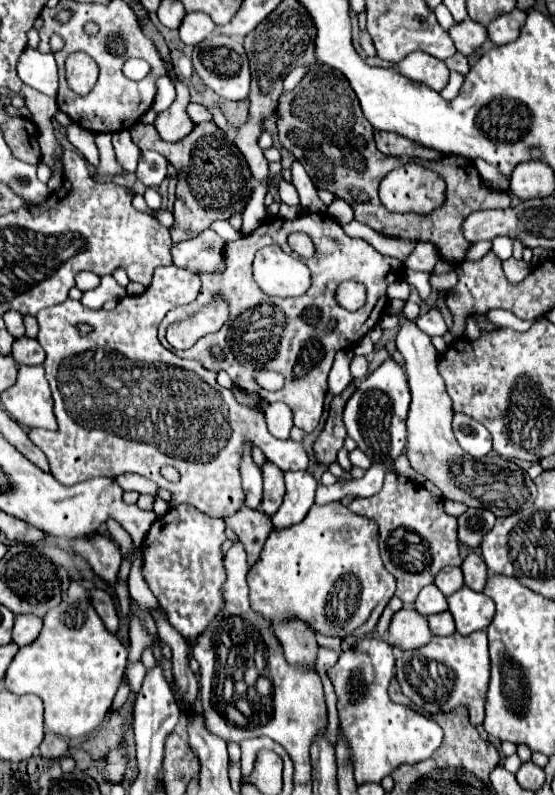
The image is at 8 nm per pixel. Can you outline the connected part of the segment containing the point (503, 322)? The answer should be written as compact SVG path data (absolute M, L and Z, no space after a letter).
M499 308L487 312L485 318L487 318L489 322L493 322L495 326L501 326L501 328L513 328L513 330L517 330L517 332L525 332L525 330L529 330L531 324L533 324L533 322L529 322L529 320L521 320L521 318L517 318L517 316L515 316L513 312L509 312L509 310L499 310Z

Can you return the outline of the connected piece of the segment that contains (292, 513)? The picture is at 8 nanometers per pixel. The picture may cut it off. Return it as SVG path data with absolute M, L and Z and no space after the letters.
M285 472L287 494L281 508L271 516L275 528L289 528L299 524L309 508L315 504L319 482L311 472Z

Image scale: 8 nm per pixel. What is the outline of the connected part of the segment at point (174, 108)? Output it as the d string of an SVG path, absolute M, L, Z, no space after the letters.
M167 60L167 70L169 70L169 78L171 78L175 90L177 90L177 98L165 112L161 112L157 116L155 128L157 128L157 132L159 132L159 136L163 140L177 142L177 140L185 138L193 130L195 124L189 118L189 114L187 114L187 106L189 106L189 100L191 100L189 90L187 90L187 86L183 82L177 80L177 74L173 70L171 60Z

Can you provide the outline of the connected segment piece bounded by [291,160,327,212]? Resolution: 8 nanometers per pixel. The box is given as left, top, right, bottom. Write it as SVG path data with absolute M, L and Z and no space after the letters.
M295 160L293 166L291 166L291 176L293 176L293 184L295 184L297 192L299 192L303 210L307 210L307 212L325 212L327 206L319 200L315 184L311 182L309 174L305 172L305 168L303 168L297 160Z

